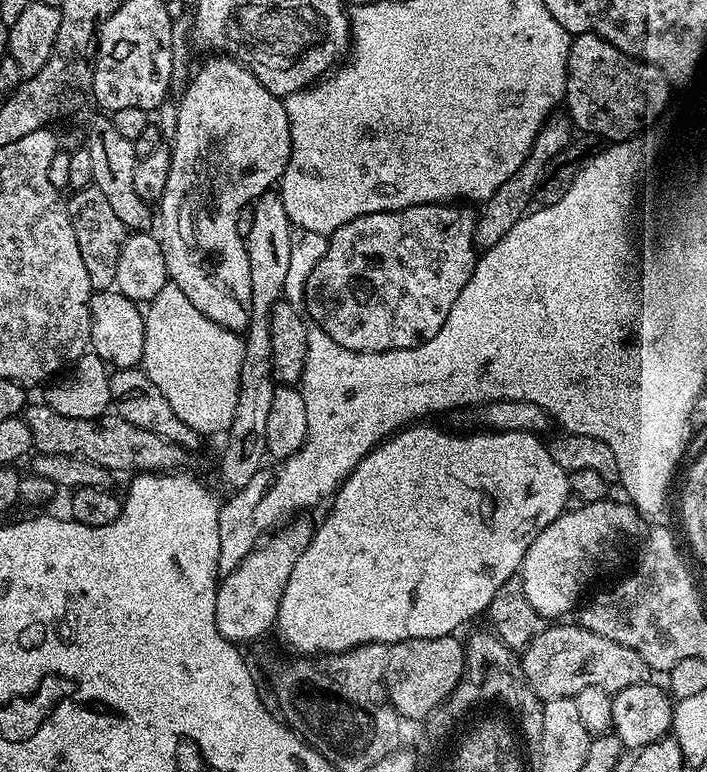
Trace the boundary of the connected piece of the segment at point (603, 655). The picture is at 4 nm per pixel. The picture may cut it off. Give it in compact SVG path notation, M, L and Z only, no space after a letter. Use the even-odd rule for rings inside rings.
M556 622L551 625L553 628L545 627L530 643L524 645L518 656L521 673L540 700L575 698L582 690L586 690L586 686L599 686L611 694L631 684L645 683L647 676L644 675L649 675L650 669L637 652L610 638L602 638L602 634L581 628L579 623L564 623L566 622Z

